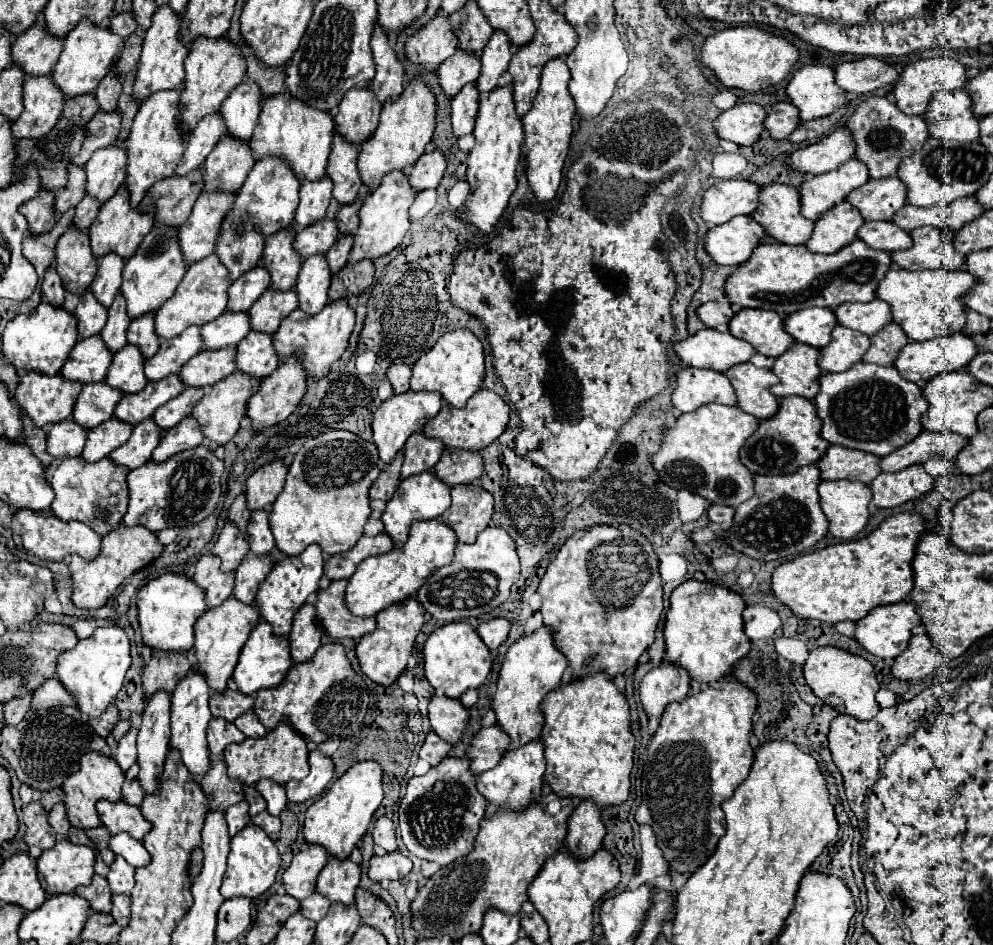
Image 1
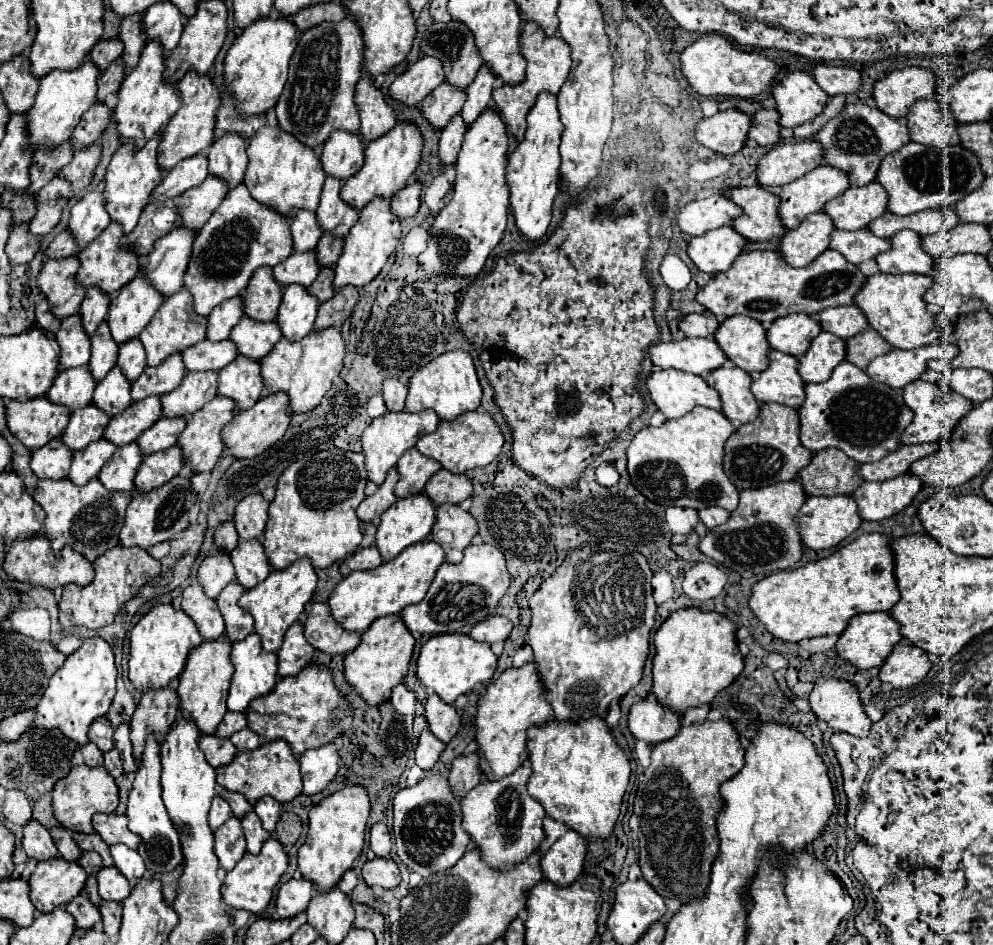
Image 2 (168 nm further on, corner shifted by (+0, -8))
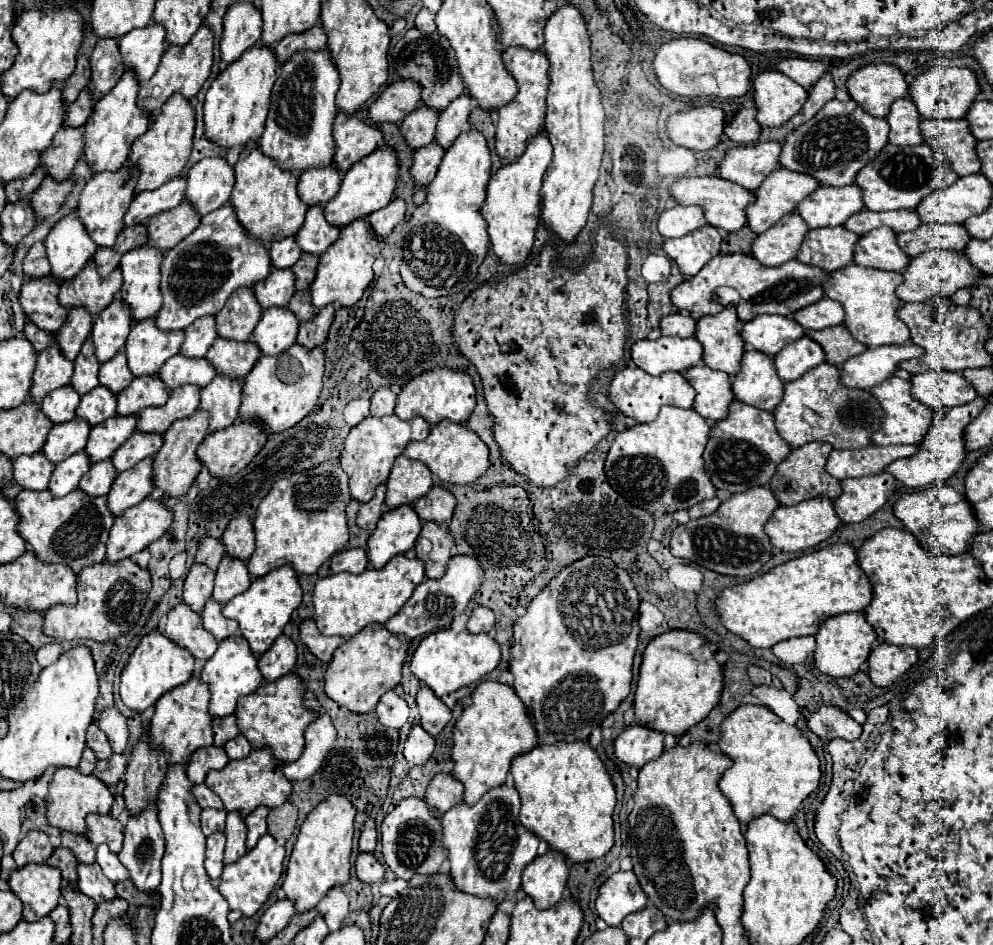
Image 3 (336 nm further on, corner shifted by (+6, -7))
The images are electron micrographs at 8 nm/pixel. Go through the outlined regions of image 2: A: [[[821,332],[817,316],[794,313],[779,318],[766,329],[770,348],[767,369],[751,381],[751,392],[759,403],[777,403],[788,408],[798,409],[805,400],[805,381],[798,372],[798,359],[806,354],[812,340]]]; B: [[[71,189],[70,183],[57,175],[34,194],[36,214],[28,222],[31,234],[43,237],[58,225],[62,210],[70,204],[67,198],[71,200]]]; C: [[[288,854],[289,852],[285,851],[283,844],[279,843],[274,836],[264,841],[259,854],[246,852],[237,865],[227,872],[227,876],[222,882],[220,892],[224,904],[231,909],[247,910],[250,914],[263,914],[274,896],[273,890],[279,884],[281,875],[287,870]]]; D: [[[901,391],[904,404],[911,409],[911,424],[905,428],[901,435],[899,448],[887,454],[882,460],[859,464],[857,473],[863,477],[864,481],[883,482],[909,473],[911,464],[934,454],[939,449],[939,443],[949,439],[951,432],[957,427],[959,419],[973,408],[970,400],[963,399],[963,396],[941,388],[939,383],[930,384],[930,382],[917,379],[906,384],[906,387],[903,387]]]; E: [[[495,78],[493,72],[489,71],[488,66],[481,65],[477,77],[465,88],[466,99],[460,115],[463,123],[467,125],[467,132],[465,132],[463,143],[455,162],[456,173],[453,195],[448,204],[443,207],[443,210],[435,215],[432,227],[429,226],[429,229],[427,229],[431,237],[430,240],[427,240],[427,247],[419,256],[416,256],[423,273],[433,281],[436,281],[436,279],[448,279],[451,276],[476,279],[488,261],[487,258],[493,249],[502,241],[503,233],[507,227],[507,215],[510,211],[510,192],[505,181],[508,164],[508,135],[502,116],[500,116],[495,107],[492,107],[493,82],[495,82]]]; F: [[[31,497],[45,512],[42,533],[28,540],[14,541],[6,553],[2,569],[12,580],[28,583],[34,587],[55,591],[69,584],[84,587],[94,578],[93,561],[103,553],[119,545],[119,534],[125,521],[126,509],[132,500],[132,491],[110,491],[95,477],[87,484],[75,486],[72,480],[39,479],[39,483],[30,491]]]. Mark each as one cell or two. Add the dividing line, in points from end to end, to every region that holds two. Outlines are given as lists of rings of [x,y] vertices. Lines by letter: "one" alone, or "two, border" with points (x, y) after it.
A: two, border (771, 349), (778, 349), (798, 358)
B: one
C: one
D: two, border (939, 442), (928, 441), (900, 445)
E: two, border (492, 107), (484, 110), (467, 127)
F: two, border (42, 532), (49, 541), (50, 549), (58, 558), (60, 551), (69, 546), (91, 563)

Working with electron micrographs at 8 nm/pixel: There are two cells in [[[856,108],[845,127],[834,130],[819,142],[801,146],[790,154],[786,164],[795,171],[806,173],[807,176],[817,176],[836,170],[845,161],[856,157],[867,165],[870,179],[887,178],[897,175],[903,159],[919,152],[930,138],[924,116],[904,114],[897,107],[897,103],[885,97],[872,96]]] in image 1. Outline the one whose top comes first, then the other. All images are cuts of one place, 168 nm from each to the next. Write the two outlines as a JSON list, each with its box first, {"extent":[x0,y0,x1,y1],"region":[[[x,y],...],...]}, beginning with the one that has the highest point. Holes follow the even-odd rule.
[{"extent":[845,96,930,179],"region":[[[872,96],[858,104],[856,108],[845,127],[852,132],[856,143],[855,157],[867,165],[870,179],[897,175],[903,159],[919,152],[930,138],[924,116],[904,114],[897,107],[897,103],[885,97]]]},{"extent":[786,127,856,176],"region":[[[841,127],[825,136],[819,142],[801,146],[792,152],[786,164],[800,173],[817,176],[840,168],[847,160],[852,160],[856,153],[856,143],[852,132]]]}]

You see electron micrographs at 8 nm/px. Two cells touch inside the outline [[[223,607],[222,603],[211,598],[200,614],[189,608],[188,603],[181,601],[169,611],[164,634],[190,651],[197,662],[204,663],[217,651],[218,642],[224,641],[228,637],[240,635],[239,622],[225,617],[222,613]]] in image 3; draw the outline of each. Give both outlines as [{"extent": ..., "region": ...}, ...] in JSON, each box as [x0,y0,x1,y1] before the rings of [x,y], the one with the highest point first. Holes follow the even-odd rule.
[{"extent":[201,599,240,642],"region":[[[209,599],[201,612],[202,623],[205,630],[213,634],[217,642],[224,641],[228,637],[240,635],[239,622],[234,619],[228,619],[223,615],[222,603],[216,602],[216,599]]]},{"extent":[164,603,218,663],"region":[[[177,603],[169,611],[164,634],[190,651],[199,663],[204,663],[218,649],[213,634],[205,630],[200,613],[189,608],[188,603]]]}]

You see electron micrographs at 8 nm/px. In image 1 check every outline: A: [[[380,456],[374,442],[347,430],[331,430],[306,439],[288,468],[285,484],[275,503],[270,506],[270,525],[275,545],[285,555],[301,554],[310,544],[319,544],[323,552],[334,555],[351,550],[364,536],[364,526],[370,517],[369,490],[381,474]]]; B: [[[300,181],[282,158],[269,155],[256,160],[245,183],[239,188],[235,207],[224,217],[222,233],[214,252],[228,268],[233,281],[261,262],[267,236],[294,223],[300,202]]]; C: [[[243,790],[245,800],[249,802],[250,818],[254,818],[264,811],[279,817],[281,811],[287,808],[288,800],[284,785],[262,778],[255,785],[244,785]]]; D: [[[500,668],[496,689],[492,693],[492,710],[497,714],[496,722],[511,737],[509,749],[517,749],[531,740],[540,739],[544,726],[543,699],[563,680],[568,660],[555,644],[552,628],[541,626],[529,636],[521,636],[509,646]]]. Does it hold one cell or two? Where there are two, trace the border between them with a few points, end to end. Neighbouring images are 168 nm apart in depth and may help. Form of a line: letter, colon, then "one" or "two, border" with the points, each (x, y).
A: one
B: one
C: two, border (254, 785), (256, 791), (266, 802), (266, 810)
D: one

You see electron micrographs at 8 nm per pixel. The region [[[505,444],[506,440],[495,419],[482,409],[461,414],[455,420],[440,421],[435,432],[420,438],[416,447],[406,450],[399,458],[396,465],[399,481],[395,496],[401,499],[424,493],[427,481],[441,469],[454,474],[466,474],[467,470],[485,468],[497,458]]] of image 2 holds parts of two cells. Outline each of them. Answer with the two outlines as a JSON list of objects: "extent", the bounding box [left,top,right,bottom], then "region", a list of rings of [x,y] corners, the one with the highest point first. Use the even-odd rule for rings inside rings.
[{"extent":[417,409,506,474],"region":[[[482,409],[461,414],[451,421],[440,421],[432,434],[427,434],[417,441],[417,450],[423,456],[437,460],[442,469],[454,474],[466,474],[467,470],[485,468],[501,453],[506,444],[503,433],[495,419]]]},{"extent":[394,447,441,498],"region":[[[417,447],[406,450],[396,465],[399,474],[399,481],[394,491],[396,498],[408,498],[424,493],[427,481],[441,469],[441,463],[423,456],[421,452],[418,452]]]}]

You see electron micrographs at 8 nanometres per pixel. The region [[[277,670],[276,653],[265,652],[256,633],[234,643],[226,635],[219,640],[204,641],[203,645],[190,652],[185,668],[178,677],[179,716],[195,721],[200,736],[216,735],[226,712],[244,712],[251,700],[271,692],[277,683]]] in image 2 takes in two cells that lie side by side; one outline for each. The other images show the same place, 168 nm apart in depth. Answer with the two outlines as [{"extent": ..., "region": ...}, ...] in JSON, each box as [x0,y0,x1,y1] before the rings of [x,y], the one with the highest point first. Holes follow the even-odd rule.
[{"extent":[226,633,278,712],"region":[[[251,633],[244,640],[232,643],[230,659],[234,671],[226,700],[227,711],[244,712],[251,700],[267,695],[275,687],[278,679],[277,656],[276,653],[265,652],[259,635]]]},{"extent":[177,635,233,736],"region":[[[222,635],[219,640],[204,641],[203,645],[194,648],[187,659],[185,668],[179,678],[177,686],[180,717],[190,717],[195,721],[200,736],[216,735],[220,721],[227,711],[226,700],[233,677],[231,664],[232,643]]]}]

